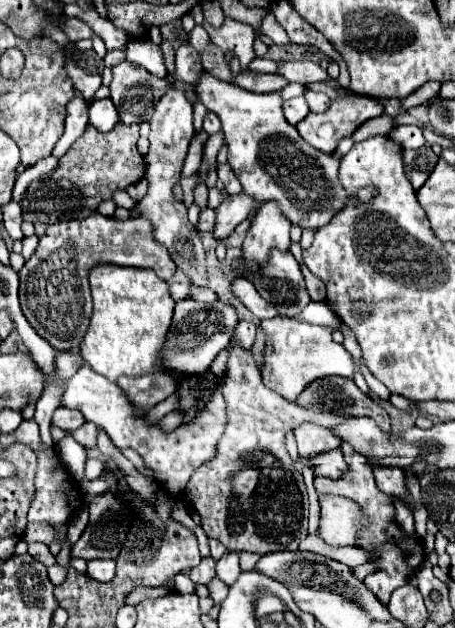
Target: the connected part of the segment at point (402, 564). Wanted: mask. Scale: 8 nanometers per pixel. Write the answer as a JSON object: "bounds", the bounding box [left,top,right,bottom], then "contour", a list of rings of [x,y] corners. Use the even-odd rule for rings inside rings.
{"bounds":[315,461,425,603],"contour":[[[367,461],[363,463],[353,463],[353,465],[367,465],[369,471],[361,473],[357,471],[357,483],[347,481],[347,479],[327,479],[327,477],[315,477],[315,487],[317,491],[327,491],[327,493],[335,493],[335,495],[343,495],[343,497],[351,497],[353,501],[357,501],[363,509],[365,515],[369,517],[369,529],[363,533],[361,537],[361,547],[371,549],[373,551],[373,561],[379,563],[379,571],[375,575],[367,575],[365,585],[377,595],[377,599],[381,603],[389,603],[391,593],[407,583],[407,577],[411,577],[415,573],[415,569],[423,563],[425,553],[423,553],[423,545],[419,545],[419,539],[413,535],[405,535],[399,525],[395,523],[395,509],[393,509],[393,501],[389,501],[389,497],[385,493],[381,493],[375,485],[373,479],[373,471],[371,465]]]}

